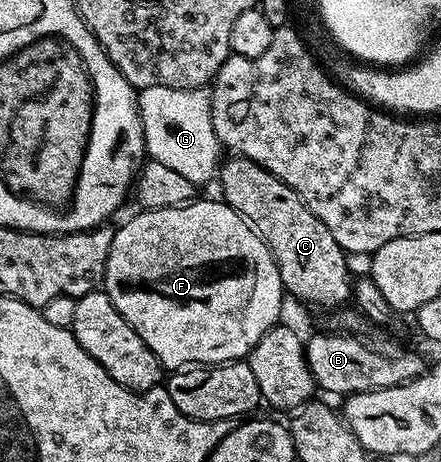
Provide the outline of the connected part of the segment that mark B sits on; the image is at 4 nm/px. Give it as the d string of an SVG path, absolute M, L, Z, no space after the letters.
M334 333L315 334L311 338L308 337L305 343L305 357L314 383L331 394L346 396L405 384L425 370L422 358L413 352L383 354L361 342L357 336Z

